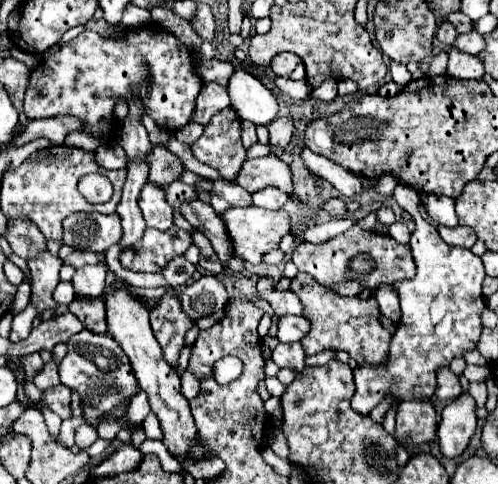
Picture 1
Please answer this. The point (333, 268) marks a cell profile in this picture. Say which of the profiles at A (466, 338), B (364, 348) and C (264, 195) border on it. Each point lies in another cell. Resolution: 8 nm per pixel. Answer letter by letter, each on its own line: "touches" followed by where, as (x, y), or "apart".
A: touches (414, 264)
B: touches (327, 286)
C: apart

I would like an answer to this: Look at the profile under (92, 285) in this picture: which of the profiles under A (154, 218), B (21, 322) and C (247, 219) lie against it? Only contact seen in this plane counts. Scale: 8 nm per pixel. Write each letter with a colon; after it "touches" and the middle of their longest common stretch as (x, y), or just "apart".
A: apart
B: apart
C: apart

